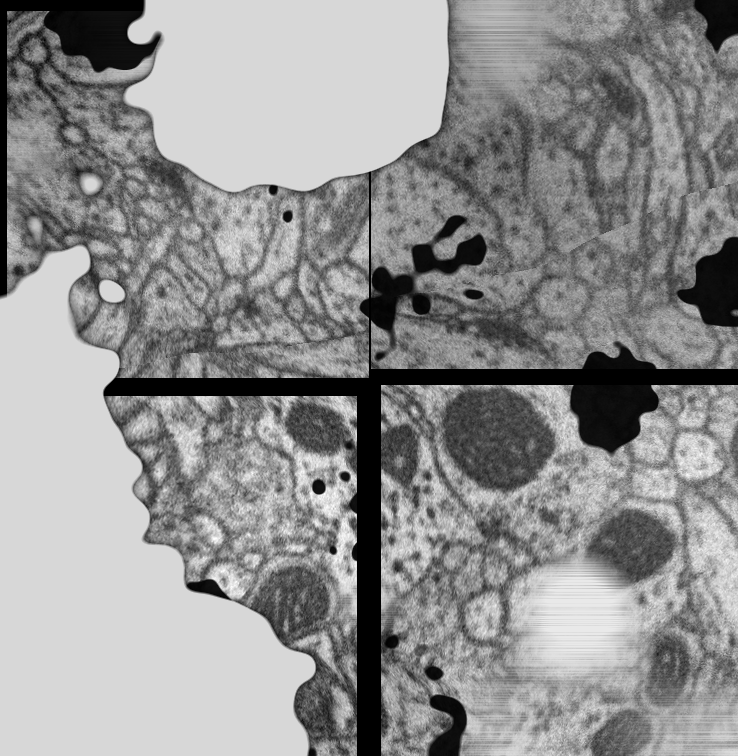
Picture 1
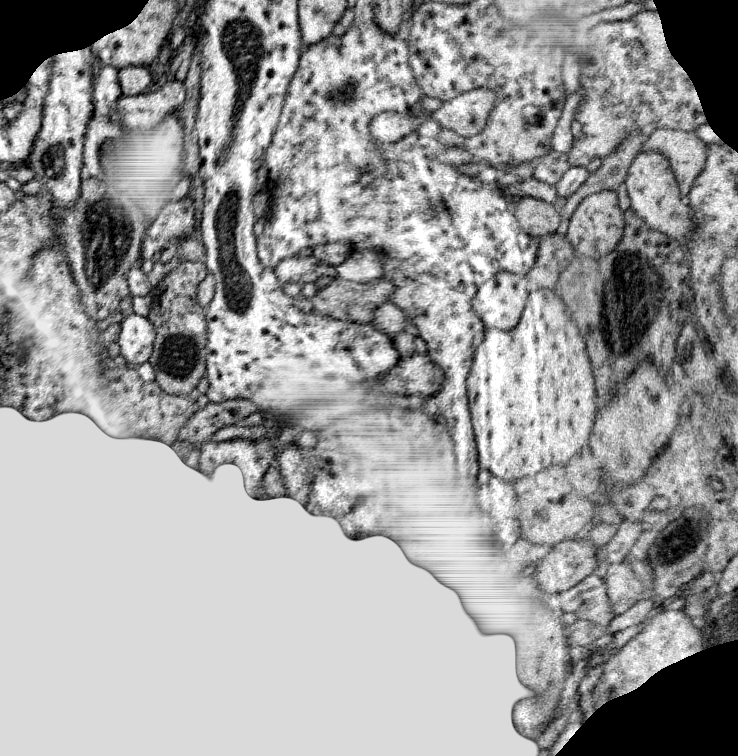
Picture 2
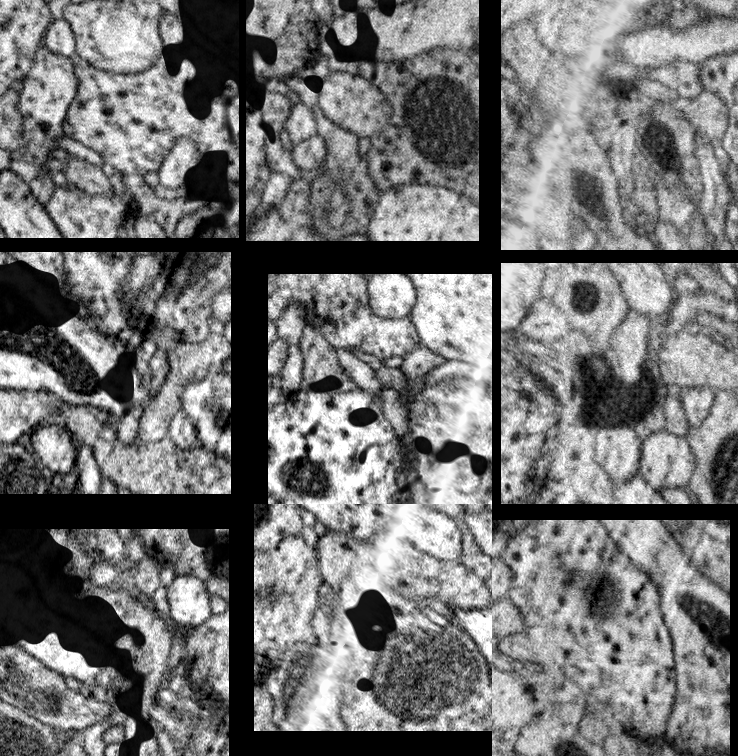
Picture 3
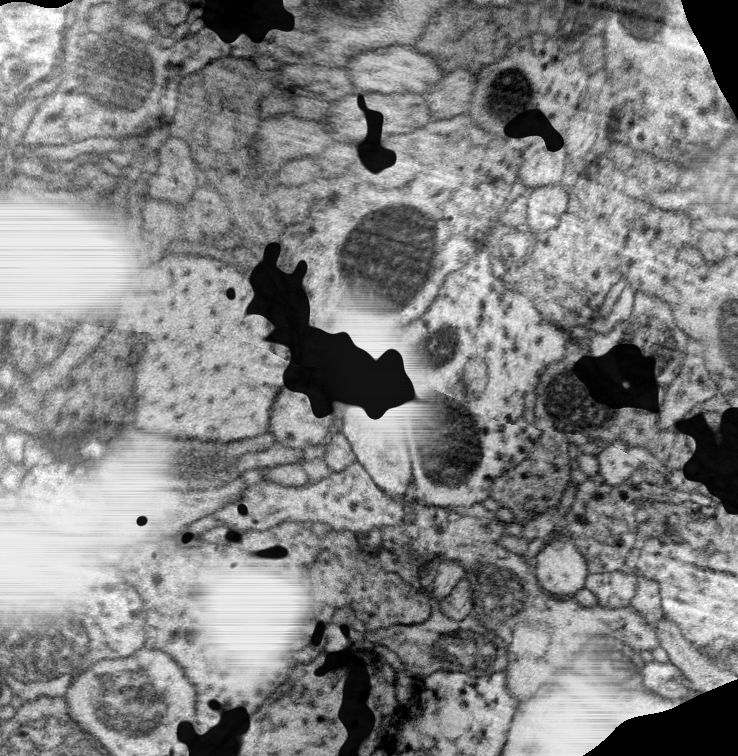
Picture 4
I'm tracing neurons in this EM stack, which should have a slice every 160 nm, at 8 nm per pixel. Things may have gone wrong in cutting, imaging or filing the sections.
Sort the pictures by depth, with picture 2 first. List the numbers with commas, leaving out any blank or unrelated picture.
2, 3, 1, 4

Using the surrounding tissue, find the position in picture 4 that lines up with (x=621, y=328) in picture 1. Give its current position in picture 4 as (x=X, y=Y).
(x=229, y=155)

